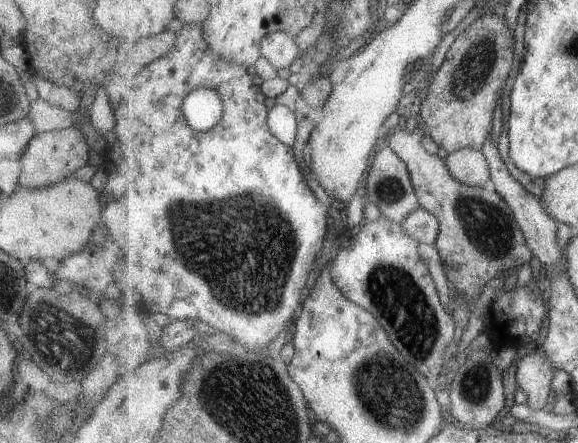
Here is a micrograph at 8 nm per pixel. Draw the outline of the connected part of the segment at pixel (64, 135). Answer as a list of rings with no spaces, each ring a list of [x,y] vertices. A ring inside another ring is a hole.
[[[77,123],[62,130],[37,132],[28,141],[27,148],[20,159],[19,187],[46,187],[64,177],[71,176],[77,168],[86,165],[89,158],[90,146],[85,140],[82,130]]]

